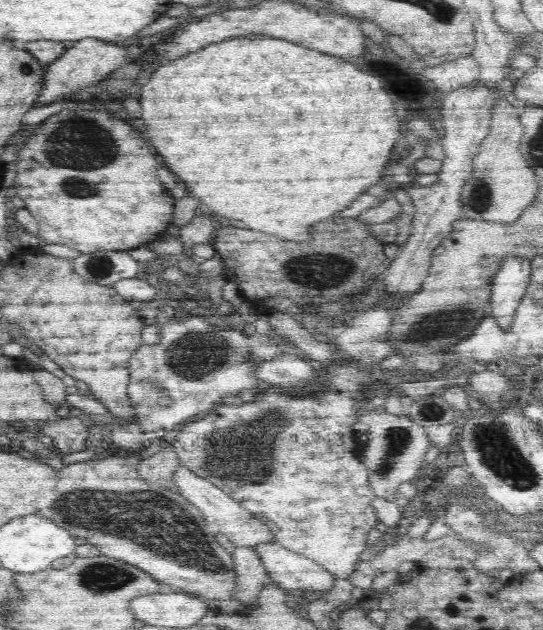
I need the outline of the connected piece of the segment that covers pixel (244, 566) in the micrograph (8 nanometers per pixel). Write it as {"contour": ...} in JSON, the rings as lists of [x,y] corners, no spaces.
{"contour":[[[236,547],[232,559],[236,576],[233,593],[235,600],[239,600],[244,606],[257,602],[261,589],[275,585],[253,547]]]}

